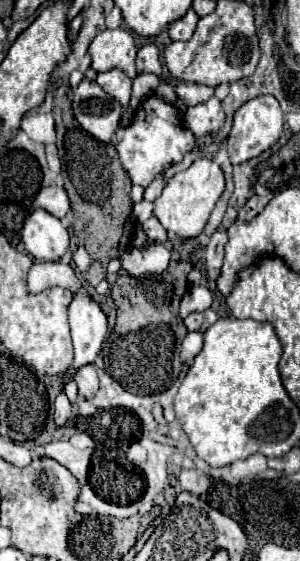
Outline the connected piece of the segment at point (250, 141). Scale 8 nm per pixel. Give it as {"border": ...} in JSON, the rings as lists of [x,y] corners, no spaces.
{"border":[[[257,96],[249,102],[245,102],[233,116],[233,126],[227,138],[227,152],[229,152],[229,160],[231,164],[241,164],[247,162],[251,158],[257,158],[259,154],[263,154],[265,150],[269,150],[279,136],[283,134],[283,112],[281,106],[277,104],[275,96]]]}

